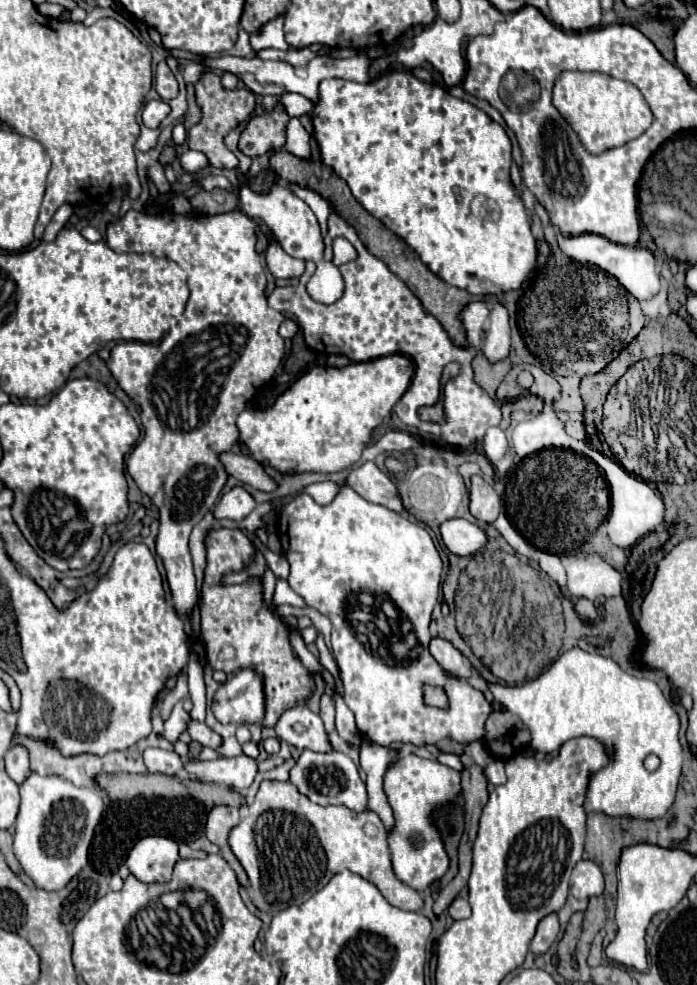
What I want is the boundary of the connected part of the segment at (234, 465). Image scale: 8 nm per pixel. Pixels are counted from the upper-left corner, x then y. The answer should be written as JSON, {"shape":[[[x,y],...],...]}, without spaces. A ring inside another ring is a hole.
{"shape":[[[226,452],[220,458],[222,458],[228,474],[234,476],[236,480],[250,484],[252,488],[262,490],[262,492],[274,492],[278,488],[278,484],[266,474],[262,464],[256,462],[254,458],[240,456],[240,454],[234,454],[234,452]]]}

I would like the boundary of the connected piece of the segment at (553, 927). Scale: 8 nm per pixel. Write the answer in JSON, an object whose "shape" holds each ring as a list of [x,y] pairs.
{"shape":[[[556,912],[544,916],[544,918],[540,920],[540,924],[538,924],[538,930],[536,930],[536,936],[534,936],[532,944],[530,944],[530,950],[532,950],[534,954],[546,952],[546,950],[552,946],[552,942],[556,940],[558,930],[560,930],[560,922],[558,922]]]}

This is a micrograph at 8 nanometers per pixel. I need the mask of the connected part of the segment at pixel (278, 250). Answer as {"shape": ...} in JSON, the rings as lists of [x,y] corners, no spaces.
{"shape":[[[272,242],[266,252],[266,266],[274,278],[296,278],[302,276],[306,262],[288,256],[278,242]]]}

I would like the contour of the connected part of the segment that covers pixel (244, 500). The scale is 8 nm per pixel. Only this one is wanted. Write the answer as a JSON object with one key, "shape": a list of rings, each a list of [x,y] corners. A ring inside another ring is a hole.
{"shape":[[[232,488],[218,500],[214,508],[214,518],[244,520],[252,510],[254,510],[254,498],[244,488]]]}

